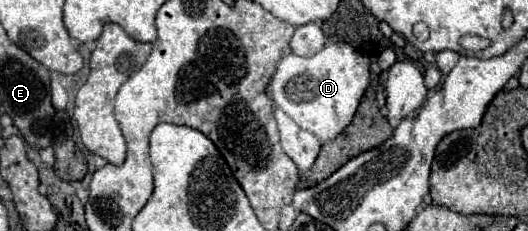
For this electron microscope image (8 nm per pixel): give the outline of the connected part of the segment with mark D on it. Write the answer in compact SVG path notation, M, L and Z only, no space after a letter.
M327 44L311 58L287 54L277 64L271 80L271 98L295 124L319 140L333 140L351 122L365 88L369 86L369 58L349 44Z

